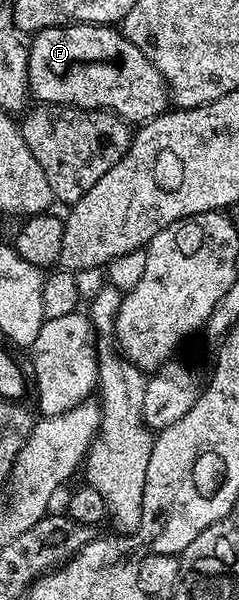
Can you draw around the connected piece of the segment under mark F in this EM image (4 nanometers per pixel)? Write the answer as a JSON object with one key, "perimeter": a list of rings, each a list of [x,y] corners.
{"perimeter":[[[70,24],[63,28],[43,28],[35,33],[28,44],[28,91],[41,104],[66,104],[73,108],[115,112],[132,126],[153,120],[170,108],[168,84],[150,58],[126,39],[123,31],[106,24]]]}

